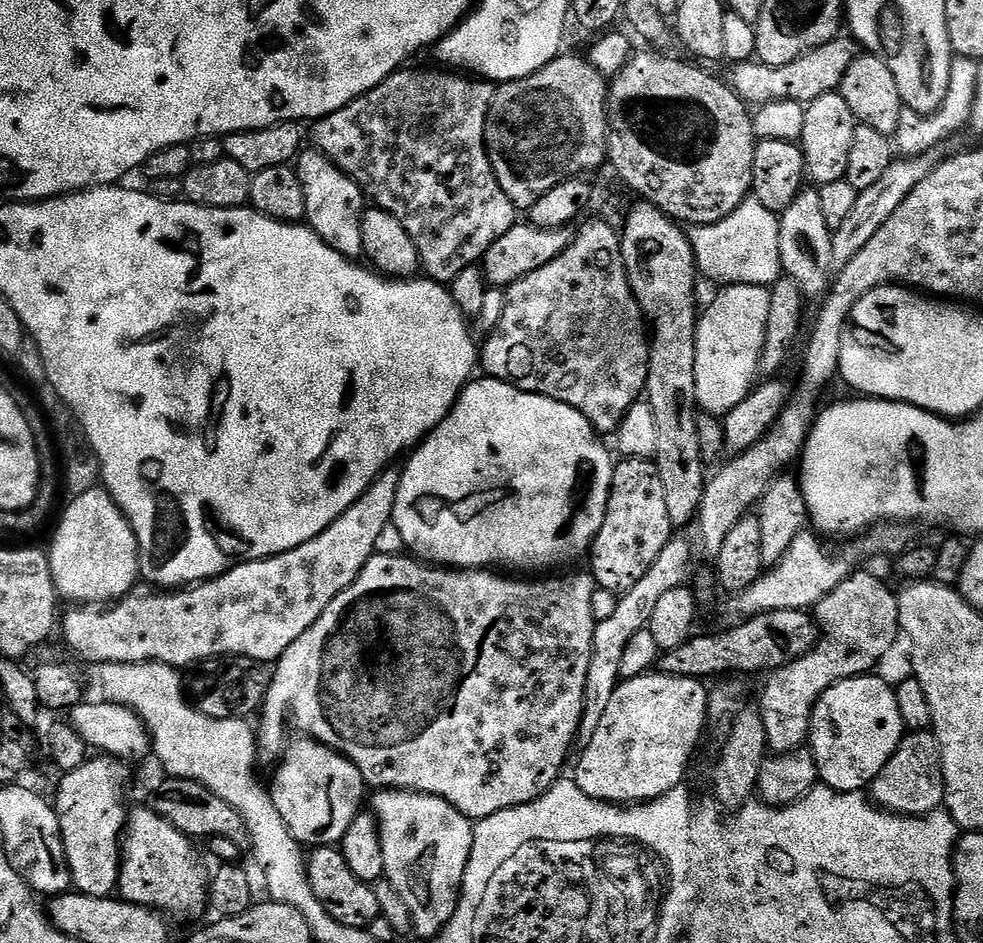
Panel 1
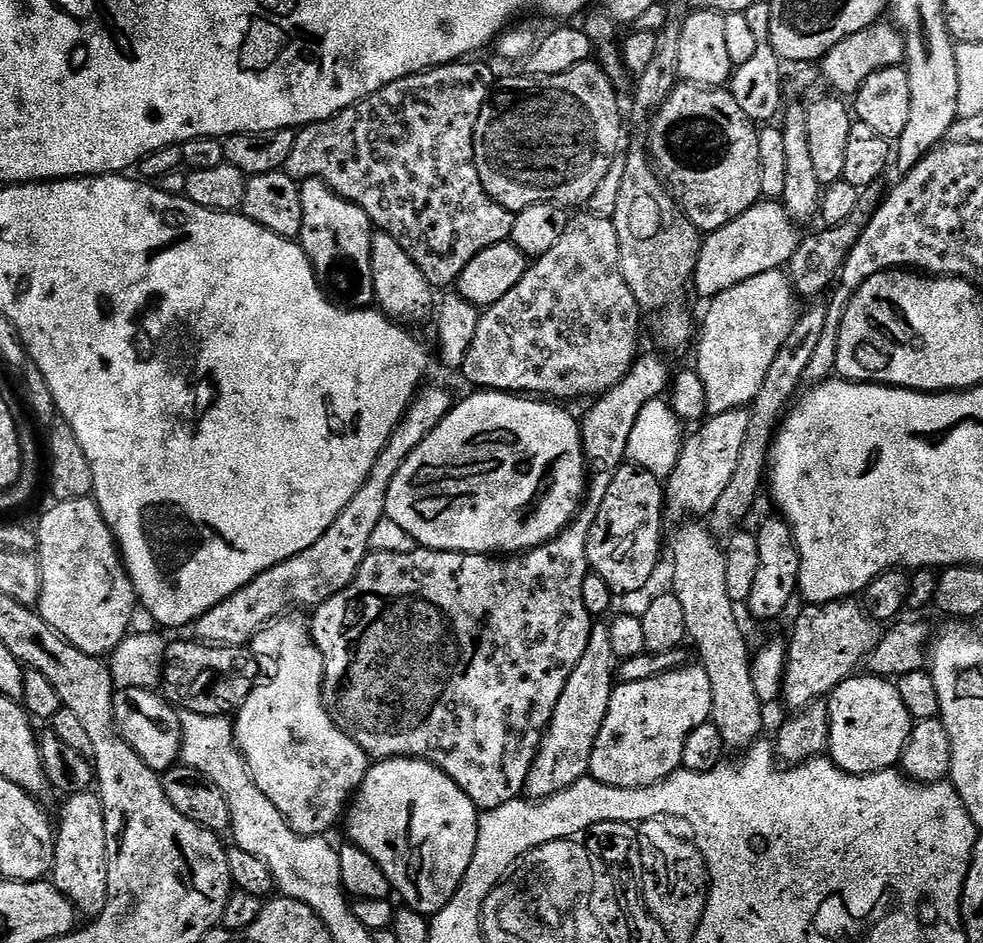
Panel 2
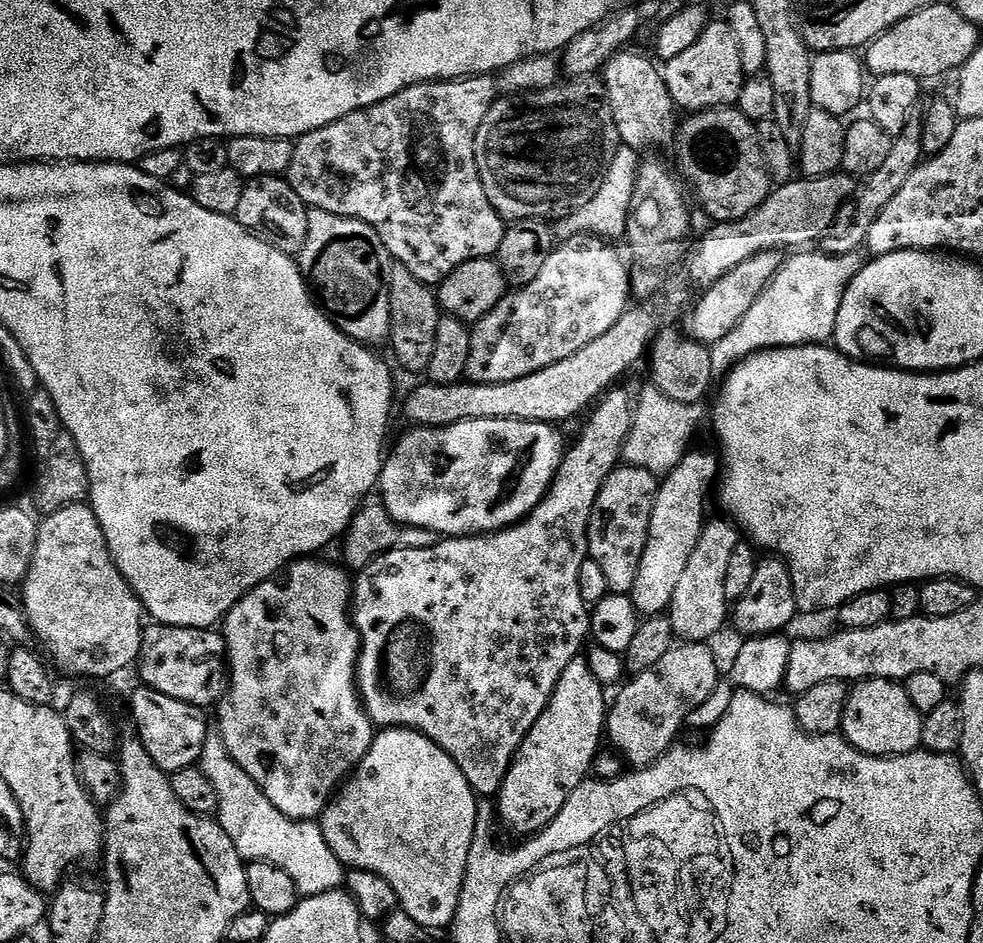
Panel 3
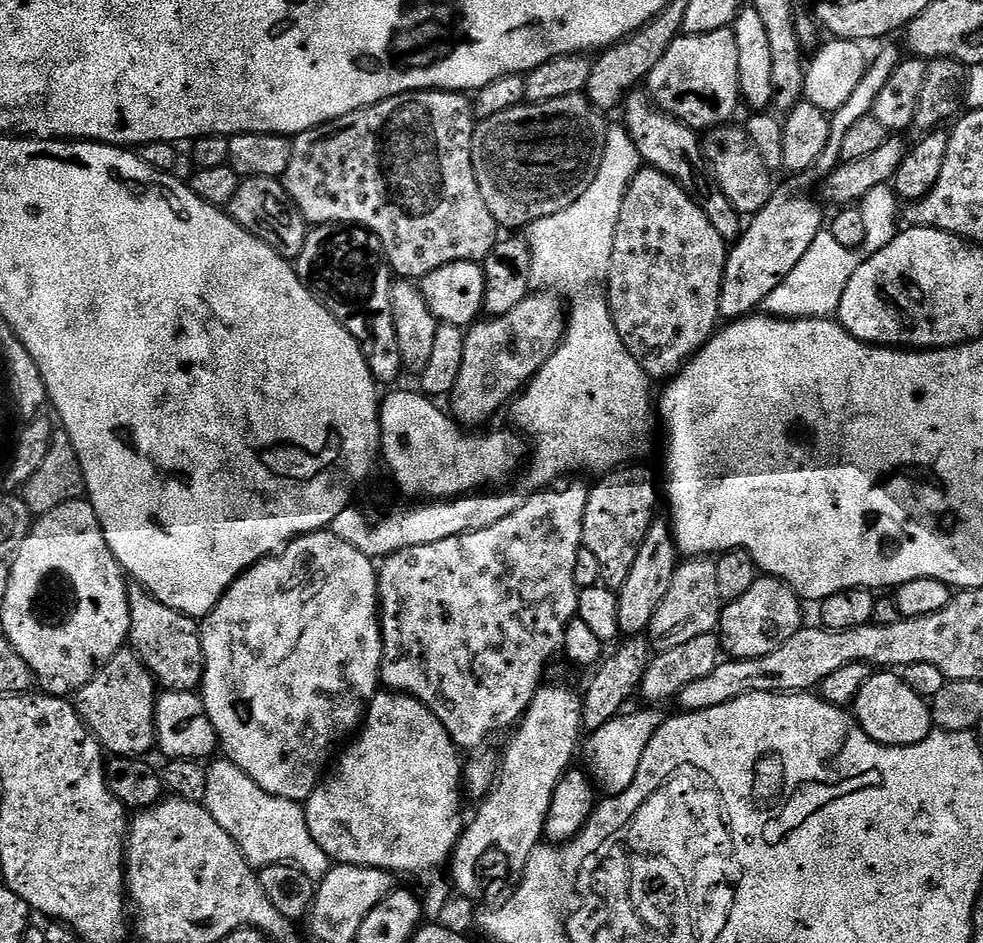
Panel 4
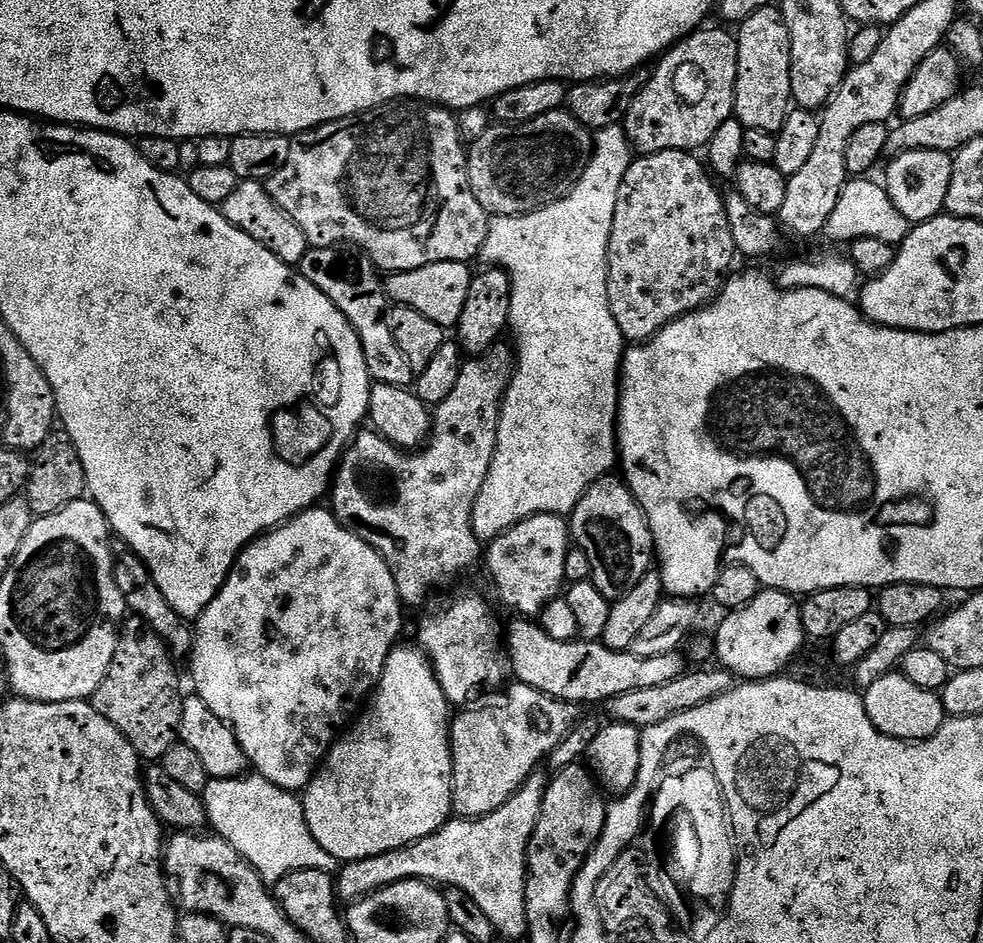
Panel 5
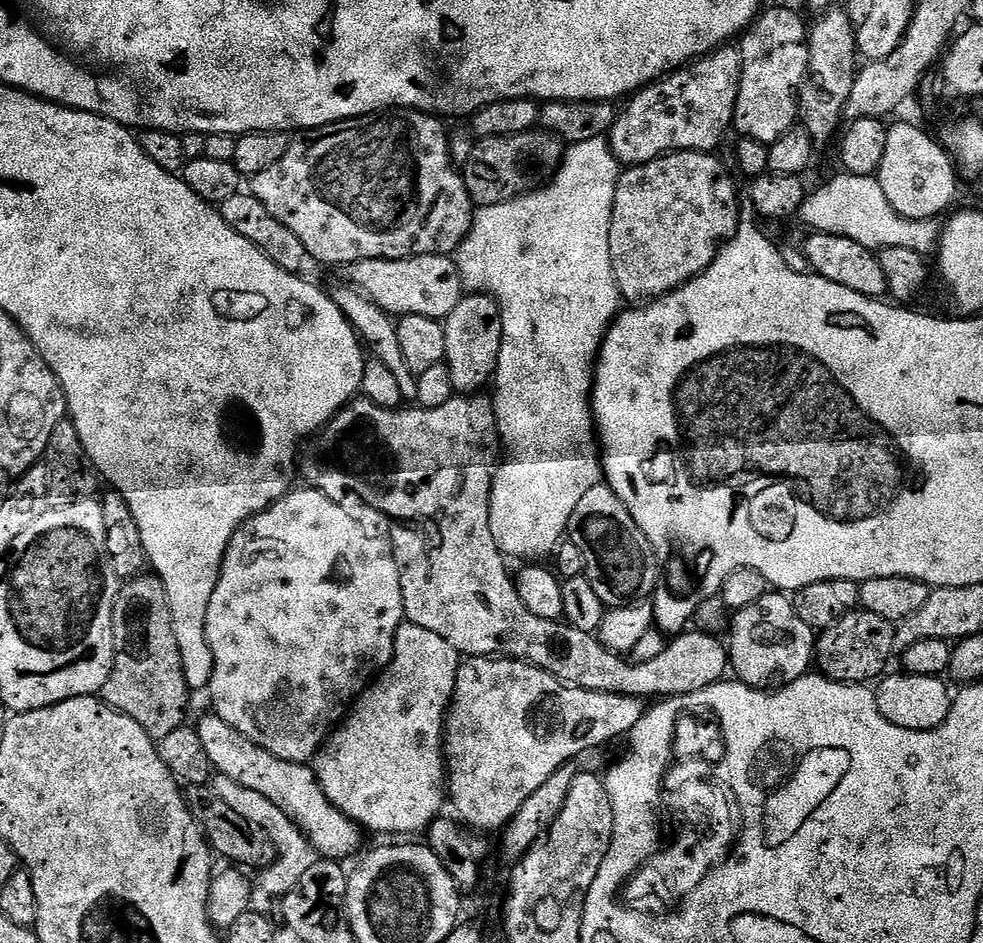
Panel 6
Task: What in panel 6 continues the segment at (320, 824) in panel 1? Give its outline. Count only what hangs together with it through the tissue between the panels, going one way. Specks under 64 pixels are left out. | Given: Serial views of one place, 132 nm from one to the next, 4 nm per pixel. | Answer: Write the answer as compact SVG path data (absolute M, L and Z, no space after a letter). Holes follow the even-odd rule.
M300 486L295 490L283 496L277 504L271 504L264 512L259 512L252 517L247 524L244 524L236 532L235 540L230 542L228 553L224 556L224 565L220 571L218 578L218 586L214 590L214 598L210 598L210 610L206 614L206 638L210 650L214 654L214 674L212 675L212 683L210 685L210 693L212 692L212 704L215 715L222 718L222 722L226 722L230 726L234 726L234 730L238 730L238 734L242 734L246 738L250 738L250 742L254 742L258 746L262 746L262 750L270 750L270 754L274 754L278 758L282 758L286 762L294 762L295 764L308 764L315 761L317 752L324 746L324 741L332 735L334 729L348 715L356 700L368 689L369 684L373 683L379 677L380 673L388 667L388 663L392 660L394 654L394 642L396 641L396 631L400 629L401 624L405 623L404 615L404 599L402 598L402 582L398 574L398 566L396 559L392 557L392 546L387 539L375 540L372 536L367 536L364 533L364 528L347 512L347 507L344 504L334 502L330 498L326 498L326 494L322 494L316 488L311 486Z

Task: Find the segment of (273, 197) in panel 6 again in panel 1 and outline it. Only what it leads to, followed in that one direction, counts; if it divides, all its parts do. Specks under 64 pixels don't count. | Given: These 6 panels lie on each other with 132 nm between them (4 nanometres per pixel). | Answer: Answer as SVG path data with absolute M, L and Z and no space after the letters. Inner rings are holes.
M401 70L395 72L392 76L387 76L382 83L374 86L374 90L362 94L354 102L347 104L342 110L315 121L311 125L312 140L316 143L313 144L315 151L326 154L326 158L330 158L330 162L334 162L334 166L338 166L338 170L346 173L364 191L365 197L375 207L394 214L394 218L398 218L398 222L402 222L402 227L406 230L406 234L410 234L410 239L413 240L414 246L418 246L420 262L427 279L435 280L437 284L448 286L451 285L454 278L458 278L458 274L462 274L462 270L479 265L490 250L490 246L494 246L494 242L498 242L498 238L502 238L502 234L506 234L506 230L510 230L518 222L518 216L516 216L518 215L518 209L515 204L510 202L510 198L506 198L502 186L498 186L498 178L490 166L490 158L484 145L486 118L488 117L488 111L492 105L497 85L483 78L469 78L467 75L457 74L452 70L440 70L444 72L408 71Z

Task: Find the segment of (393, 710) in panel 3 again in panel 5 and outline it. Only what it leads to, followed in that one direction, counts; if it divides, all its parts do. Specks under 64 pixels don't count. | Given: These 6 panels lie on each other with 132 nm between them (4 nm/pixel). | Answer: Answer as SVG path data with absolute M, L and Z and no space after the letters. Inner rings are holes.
M538 514L518 522L486 548L486 564L500 600L524 618L536 618L566 588L566 554L570 524L563 516ZM456 596L437 616L426 617L420 624L418 644L428 653L449 705L467 705L468 696L479 688L496 690L509 679L510 668L502 651L502 628L496 625L491 610L480 596Z

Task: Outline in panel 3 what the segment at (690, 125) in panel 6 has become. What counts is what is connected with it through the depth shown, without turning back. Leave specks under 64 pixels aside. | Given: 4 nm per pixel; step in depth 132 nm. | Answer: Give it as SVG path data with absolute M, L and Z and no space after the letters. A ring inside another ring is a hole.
M713 19L692 46L682 50L662 68L666 86L677 109L685 113L702 112L706 108L732 106L740 99L746 73L742 66L742 54L730 30L727 19Z

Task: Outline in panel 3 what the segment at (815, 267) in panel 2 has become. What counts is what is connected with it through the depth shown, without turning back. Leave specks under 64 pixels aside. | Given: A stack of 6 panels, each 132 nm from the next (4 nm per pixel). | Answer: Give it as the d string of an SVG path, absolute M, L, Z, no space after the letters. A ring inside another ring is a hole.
M914 114L910 118L910 122L906 122L906 127L902 130L902 134L892 137L892 145L890 146L890 155L882 162L882 166L878 166L878 170L874 170L870 175L863 177L862 183L859 185L858 191L854 196L854 222L850 222L850 226L839 229L835 234L828 234L819 241L819 251L825 252L827 256L846 255L861 249L867 241L870 234L870 226L874 226L874 218L878 218L878 214L882 214L882 210L886 210L898 190L902 190L902 186L906 186L906 178L910 178L910 174L914 174L914 170L925 159L926 153L922 146L922 134L924 133L924 116Z

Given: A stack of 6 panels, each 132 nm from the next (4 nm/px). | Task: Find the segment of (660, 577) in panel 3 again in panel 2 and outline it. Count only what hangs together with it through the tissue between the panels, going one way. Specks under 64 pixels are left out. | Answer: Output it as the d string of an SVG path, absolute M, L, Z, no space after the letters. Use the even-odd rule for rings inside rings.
M748 408L726 410L717 416L709 415L693 431L697 432L685 439L678 462L666 480L666 512L671 519L672 516L680 521L688 517L711 517L714 506L718 506L718 498L722 498L730 478L734 478L734 470L738 467L738 457L746 443L746 432L750 430L751 421L752 414Z

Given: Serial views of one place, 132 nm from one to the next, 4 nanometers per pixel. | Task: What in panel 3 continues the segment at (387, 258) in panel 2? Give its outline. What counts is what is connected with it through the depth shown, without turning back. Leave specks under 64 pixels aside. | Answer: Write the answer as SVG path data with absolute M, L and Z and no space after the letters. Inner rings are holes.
M393 263L390 274L390 334L387 338L387 343L392 344L391 359L396 359L408 372L427 373L430 357L434 354L441 315L437 293L429 285L414 278L406 266Z

